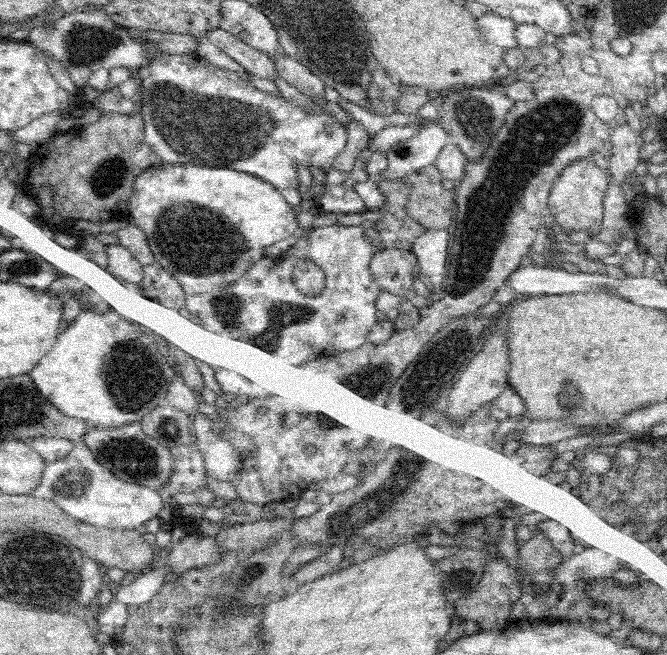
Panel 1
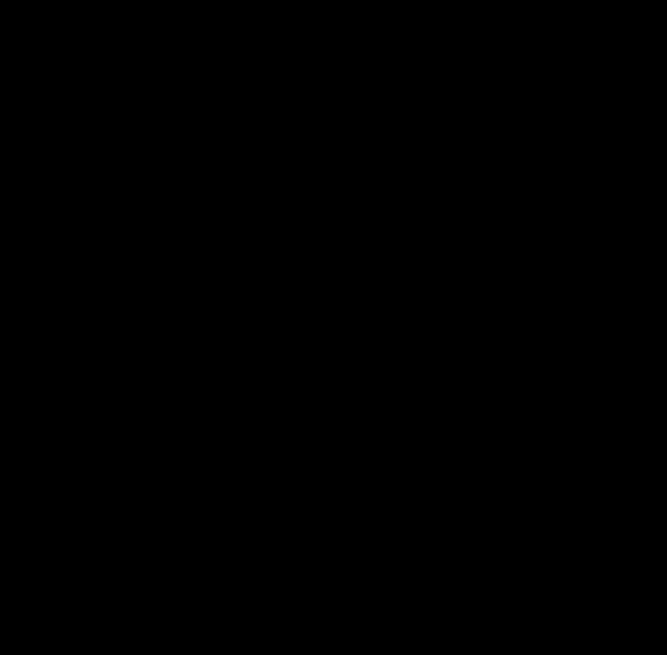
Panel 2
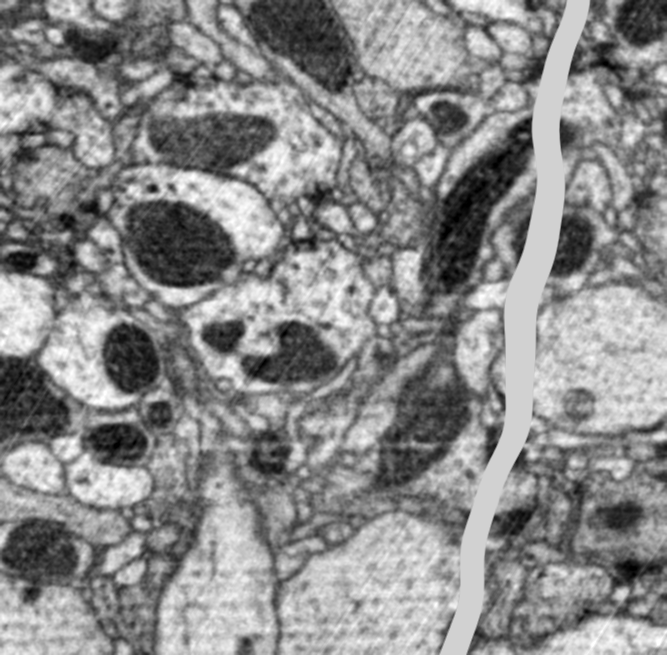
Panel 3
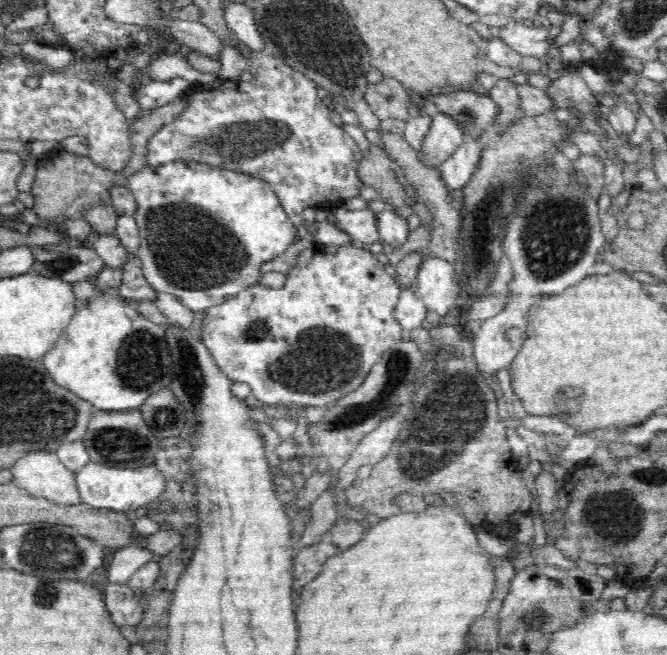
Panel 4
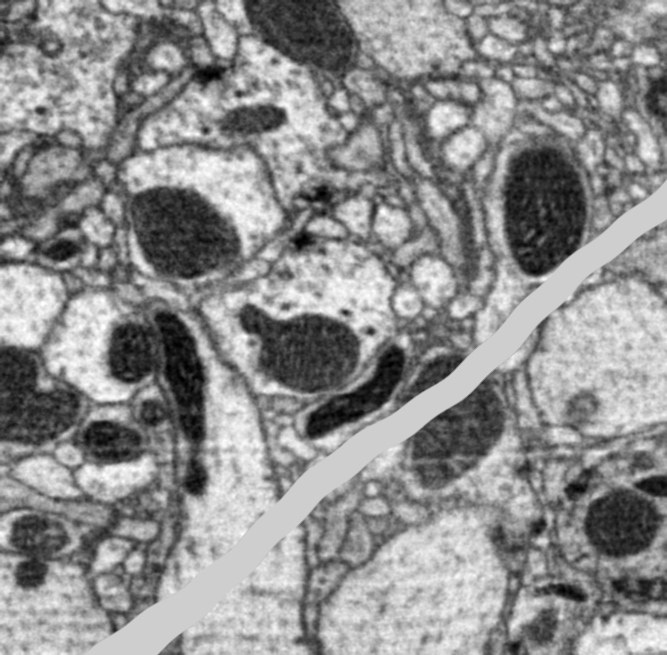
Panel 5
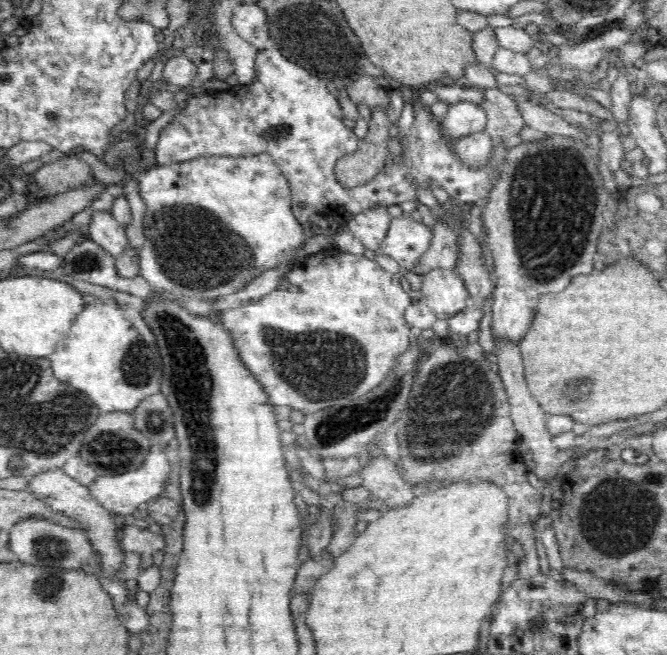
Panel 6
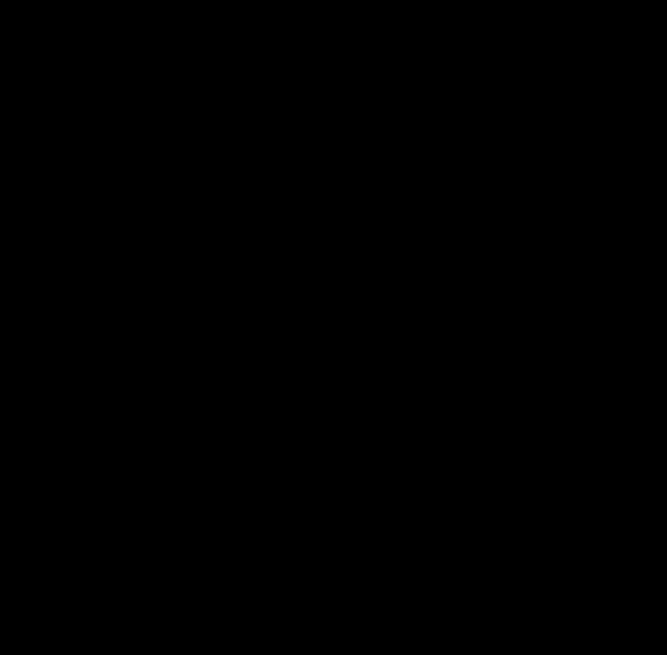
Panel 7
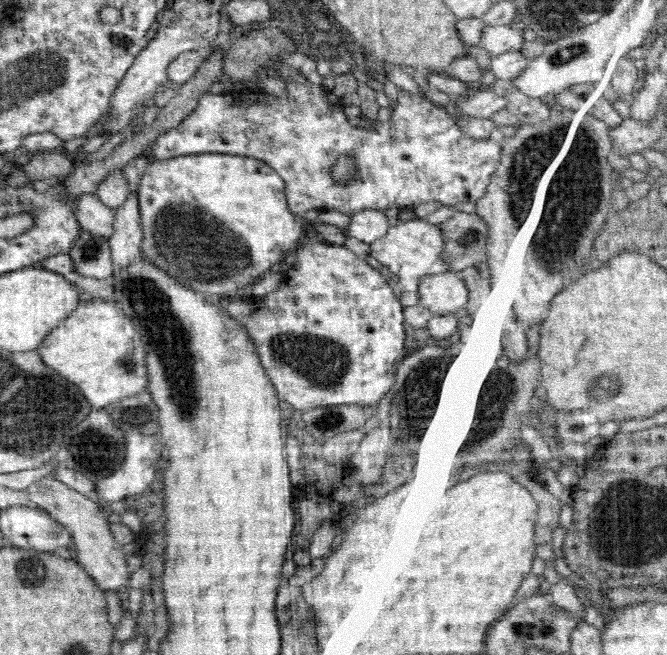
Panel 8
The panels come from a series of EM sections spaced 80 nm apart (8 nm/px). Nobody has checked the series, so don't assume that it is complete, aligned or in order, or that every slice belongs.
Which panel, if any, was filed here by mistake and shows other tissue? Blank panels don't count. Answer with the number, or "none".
none

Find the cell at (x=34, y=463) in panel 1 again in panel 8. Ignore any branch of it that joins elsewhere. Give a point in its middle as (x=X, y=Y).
(x=98, y=553)

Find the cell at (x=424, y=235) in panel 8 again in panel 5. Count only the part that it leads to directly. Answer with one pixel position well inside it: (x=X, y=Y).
(x=393, y=226)

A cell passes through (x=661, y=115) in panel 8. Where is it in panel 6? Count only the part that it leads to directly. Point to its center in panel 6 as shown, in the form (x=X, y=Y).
(x=609, y=159)

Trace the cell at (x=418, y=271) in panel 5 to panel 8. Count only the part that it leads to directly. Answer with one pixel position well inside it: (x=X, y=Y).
(x=444, y=292)

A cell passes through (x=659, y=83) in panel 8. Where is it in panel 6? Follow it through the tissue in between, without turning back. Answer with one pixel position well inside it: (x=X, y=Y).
(x=642, y=124)

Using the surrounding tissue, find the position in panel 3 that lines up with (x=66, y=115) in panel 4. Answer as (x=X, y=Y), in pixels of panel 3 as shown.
(x=54, y=113)

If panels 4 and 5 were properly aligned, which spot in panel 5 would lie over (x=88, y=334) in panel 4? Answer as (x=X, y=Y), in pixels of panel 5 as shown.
(x=79, y=325)

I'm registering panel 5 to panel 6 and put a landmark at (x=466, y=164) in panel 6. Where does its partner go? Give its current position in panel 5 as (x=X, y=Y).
(x=458, y=155)

